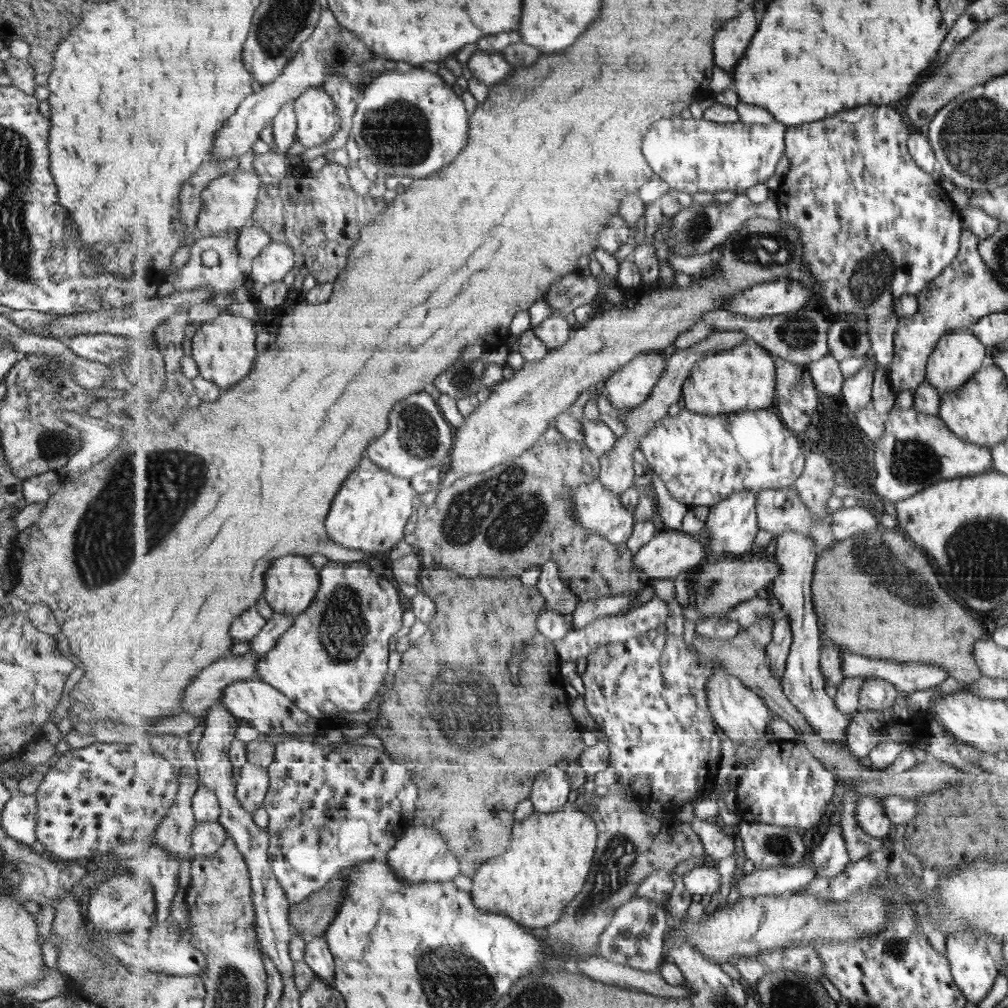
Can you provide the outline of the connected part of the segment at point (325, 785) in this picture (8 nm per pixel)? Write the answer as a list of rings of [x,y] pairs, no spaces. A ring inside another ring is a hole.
[[[296,739],[277,742],[275,755],[275,760],[268,767],[270,787],[264,805],[270,819],[270,862],[275,877],[283,885],[292,905],[320,891],[343,871],[371,860],[380,863],[388,861],[388,852],[412,826],[417,813],[419,790],[404,764],[385,754],[385,751],[381,754],[381,751],[371,746],[342,746],[339,752],[333,752],[329,745]],[[333,756],[339,758],[339,768],[333,768]]]

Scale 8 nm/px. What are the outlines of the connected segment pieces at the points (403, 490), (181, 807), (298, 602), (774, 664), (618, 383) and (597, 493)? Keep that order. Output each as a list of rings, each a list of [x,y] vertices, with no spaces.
[[[367,456],[359,463],[357,469],[351,473],[351,478],[343,483],[343,492],[337,494],[335,504],[331,508],[331,516],[327,518],[327,532],[331,538],[346,546],[363,552],[390,552],[405,538],[405,526],[414,512],[421,506],[421,495],[417,490],[413,490],[411,480],[407,477],[397,476],[385,468],[380,468]]]
[[[178,773],[180,789],[175,797],[175,805],[169,809],[167,817],[159,825],[155,841],[159,847],[178,856],[181,863],[190,863],[195,855],[192,854],[193,834],[197,825],[193,809],[195,793],[201,786],[199,778],[190,774]]]
[[[306,555],[279,558],[273,564],[273,568],[267,572],[267,580],[264,582],[266,585],[264,598],[273,612],[284,612],[297,617],[311,607],[322,580],[320,570],[315,568],[308,558],[309,556]]]
[[[783,614],[778,615],[773,634],[773,638],[767,646],[768,660],[774,677],[781,681],[786,671],[787,659],[794,639],[791,619]]]
[[[663,352],[642,355],[617,371],[605,382],[603,392],[614,408],[636,408],[644,404],[669,364]]]
[[[600,477],[590,483],[579,485],[572,496],[574,496],[574,512],[585,528],[594,530],[616,545],[628,542],[634,531],[633,513],[621,504],[619,495],[608,489]]]

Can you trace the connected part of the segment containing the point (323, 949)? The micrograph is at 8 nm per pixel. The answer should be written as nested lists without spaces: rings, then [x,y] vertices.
[[[325,936],[309,940],[304,960],[318,978],[333,986],[336,964],[330,948]]]

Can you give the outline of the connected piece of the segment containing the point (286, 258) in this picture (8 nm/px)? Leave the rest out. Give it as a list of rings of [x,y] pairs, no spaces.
[[[272,240],[253,260],[249,279],[264,285],[281,281],[295,268],[295,261],[293,246],[285,241]]]

